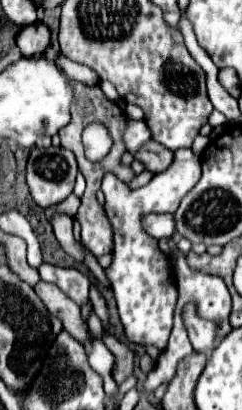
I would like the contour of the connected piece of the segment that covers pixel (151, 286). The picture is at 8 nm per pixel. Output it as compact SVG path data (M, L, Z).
M178 149L174 151L174 161L170 169L154 175L150 183L140 189L128 189L126 183L122 183L110 171L102 179L102 191L106 195L104 209L114 227L112 263L108 269L104 269L104 273L110 279L114 299L118 303L120 321L130 343L156 345L162 351L170 337L174 307L178 299L170 257L160 251L158 239L150 237L144 231L142 217L150 213L174 213L182 197L198 183L198 177L202 177L200 157L192 149Z

